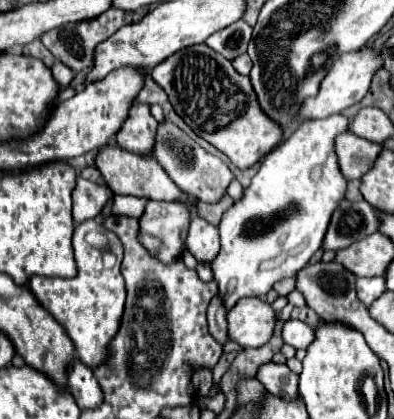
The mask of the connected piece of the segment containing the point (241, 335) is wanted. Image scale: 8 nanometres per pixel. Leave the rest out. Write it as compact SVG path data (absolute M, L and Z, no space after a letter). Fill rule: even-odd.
M243 298L227 314L229 338L241 348L261 348L275 330L275 310L259 298Z

